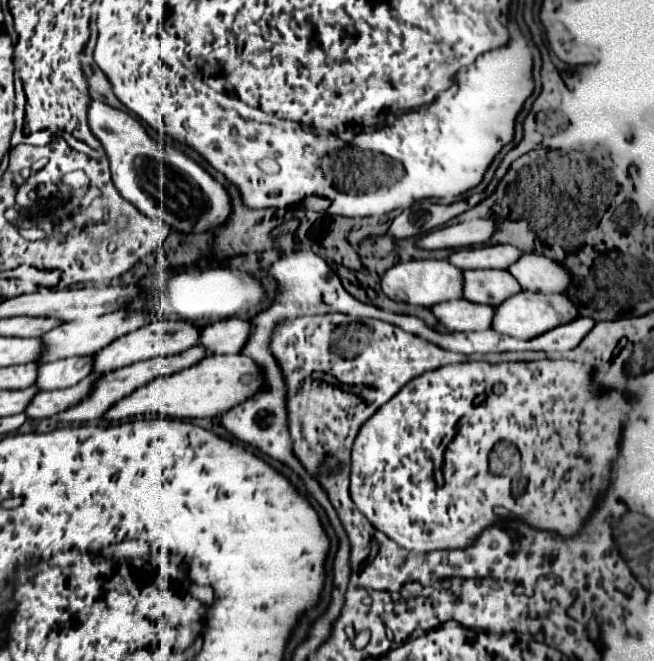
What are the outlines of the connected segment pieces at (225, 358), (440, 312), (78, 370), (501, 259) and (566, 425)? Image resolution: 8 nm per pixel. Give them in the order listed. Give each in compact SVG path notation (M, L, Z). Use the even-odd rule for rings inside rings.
M214 355L206 357L190 369L178 371L168 377L158 377L152 383L136 389L120 403L116 403L104 417L120 421L128 417L170 417L170 419L202 419L218 417L238 403L244 403L264 385L262 369L244 355Z
M466 299L438 303L432 311L448 331L486 331L492 327L494 317L492 305L480 305Z
M68 357L58 359L52 363L42 363L36 385L44 391L52 389L66 389L74 383L80 383L86 375L90 375L94 369L92 357Z
M484 245L452 253L450 263L462 269L508 269L522 255L524 251L514 245Z
M570 359L494 365L470 361L422 373L406 383L360 427L352 447L350 495L354 505L378 531L388 535L402 549L418 553L472 547L478 535L490 527L492 511L496 507L514 511L530 527L540 531L554 531L558 535L570 537L578 535L598 499L610 487L610 469L614 469L614 459L620 449L622 425L632 409L632 403L624 393L608 389L602 391L592 377L594 371L588 365ZM452 431L454 437L446 445L442 465L445 484L444 487L438 487L434 481L432 453ZM500 439L514 443L522 453L520 477L526 479L526 489L520 495L512 493L512 477L498 477L488 471L488 453Z

